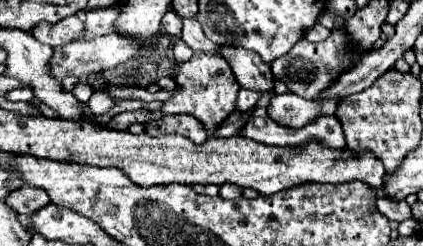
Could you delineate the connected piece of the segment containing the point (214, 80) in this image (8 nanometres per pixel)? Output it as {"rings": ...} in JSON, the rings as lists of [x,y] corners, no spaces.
{"rings":[[[196,51],[190,61],[180,63],[180,71],[174,75],[174,81],[176,81],[174,97],[170,101],[166,101],[162,105],[162,109],[156,109],[156,111],[140,109],[140,111],[118,113],[118,115],[114,115],[110,119],[108,127],[112,127],[112,129],[128,129],[132,123],[144,123],[146,119],[158,119],[160,115],[166,115],[166,113],[190,113],[212,135],[214,129],[220,125],[220,121],[224,121],[234,111],[234,99],[236,99],[240,87],[238,87],[238,83],[234,79],[234,73],[230,71],[230,67],[226,65],[226,61],[222,57],[212,55],[212,53],[204,53],[204,51]]]}

